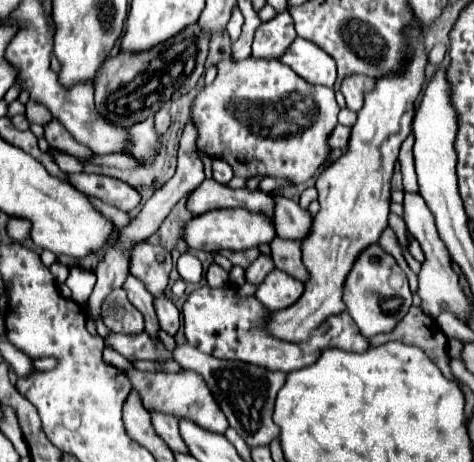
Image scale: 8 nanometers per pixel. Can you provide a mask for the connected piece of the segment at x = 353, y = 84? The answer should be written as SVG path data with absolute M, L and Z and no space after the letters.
M351 76L351 80L343 80L341 92L347 100L347 108L353 112L359 112L363 108L363 98L367 92L373 90L373 80L367 80L365 76Z

